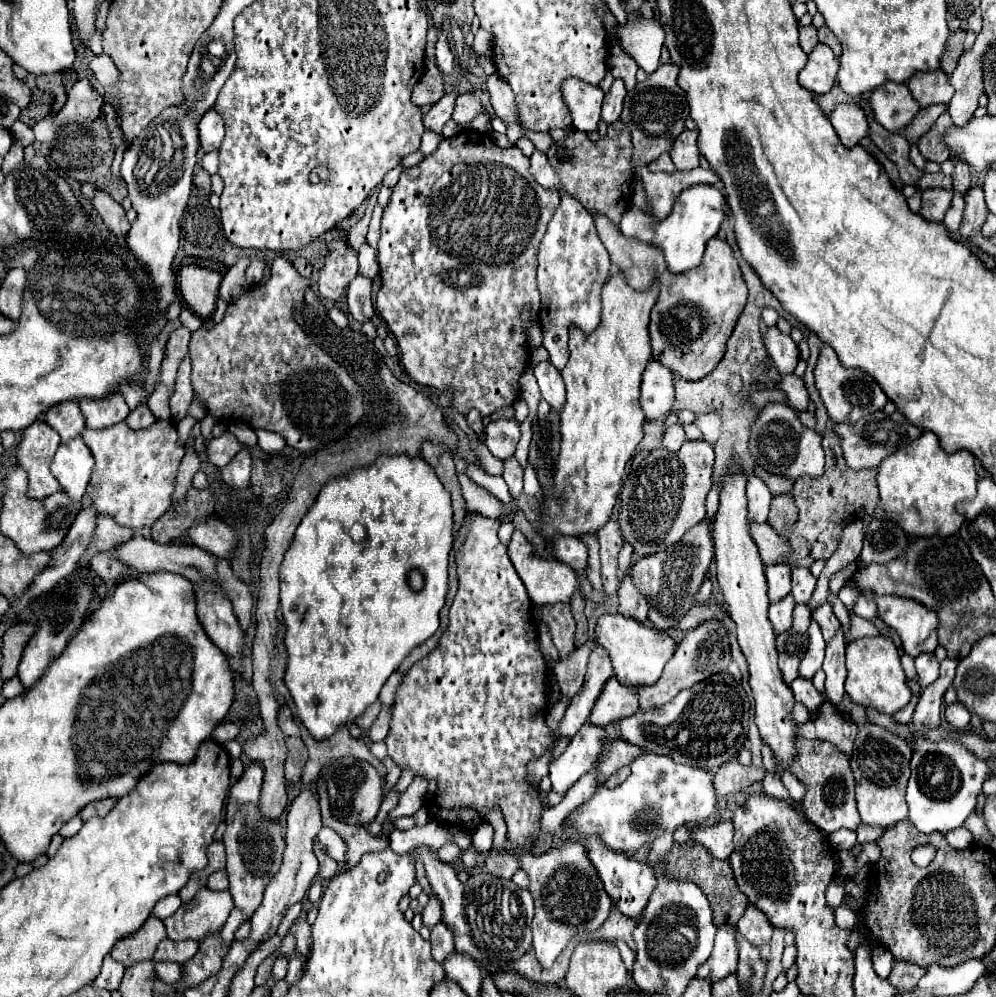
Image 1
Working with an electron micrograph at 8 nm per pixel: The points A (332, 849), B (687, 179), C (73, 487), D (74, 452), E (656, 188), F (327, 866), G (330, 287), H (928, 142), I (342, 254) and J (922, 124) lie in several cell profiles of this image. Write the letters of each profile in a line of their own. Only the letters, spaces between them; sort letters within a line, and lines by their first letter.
A
B E
C D
F
G I
H
J

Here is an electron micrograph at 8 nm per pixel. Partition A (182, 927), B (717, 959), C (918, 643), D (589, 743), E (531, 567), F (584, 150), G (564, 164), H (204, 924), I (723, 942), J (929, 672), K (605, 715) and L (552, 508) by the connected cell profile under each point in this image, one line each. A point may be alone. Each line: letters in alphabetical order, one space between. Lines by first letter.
A H
B I
C
D
E
F G
J
K
L

